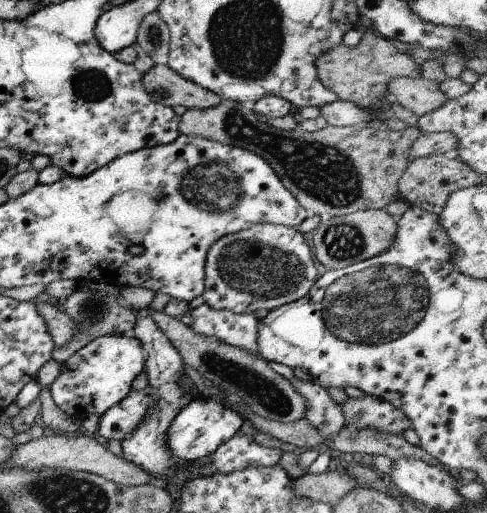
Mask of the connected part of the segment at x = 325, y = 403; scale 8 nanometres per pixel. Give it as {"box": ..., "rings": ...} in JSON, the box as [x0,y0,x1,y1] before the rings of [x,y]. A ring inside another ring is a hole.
{"box":[267,362,344,440],"rings":[[[267,362],[267,365],[282,375],[294,387],[295,391],[306,401],[306,410],[302,418],[307,420],[325,440],[334,438],[344,426],[344,417],[339,404],[336,404],[327,394],[326,389],[319,383],[309,380],[297,379],[293,376],[292,369],[275,362]]]}

